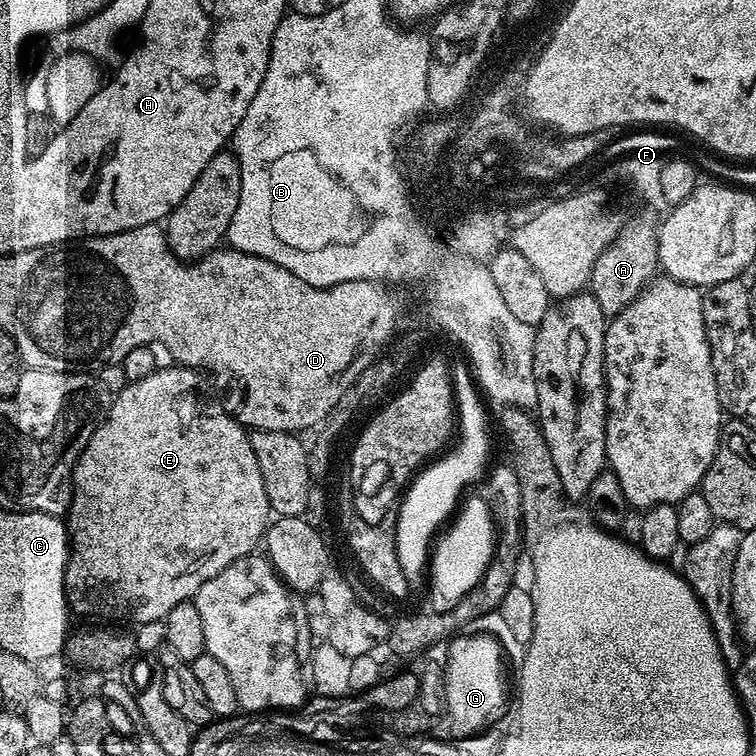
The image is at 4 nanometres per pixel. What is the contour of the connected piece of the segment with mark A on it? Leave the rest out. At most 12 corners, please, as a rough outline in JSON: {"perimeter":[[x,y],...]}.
{"perimeter":[[636,220],[598,258],[590,294],[615,318],[658,272],[657,225]]}

